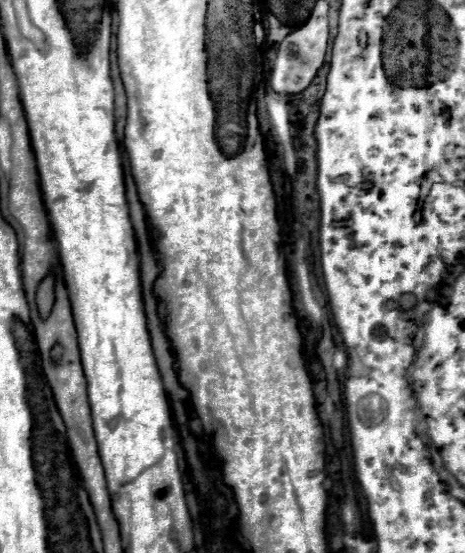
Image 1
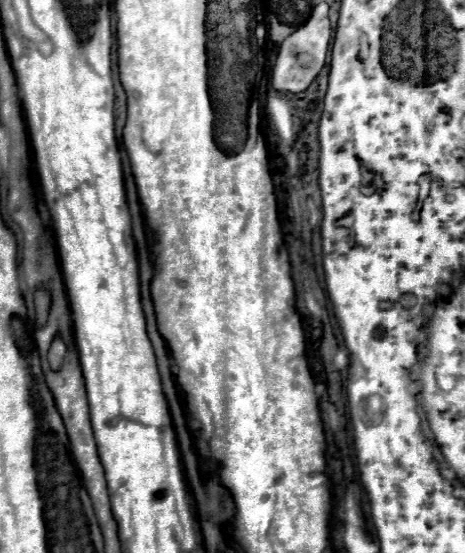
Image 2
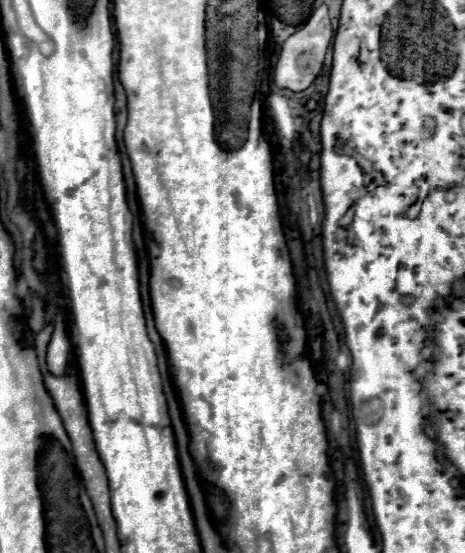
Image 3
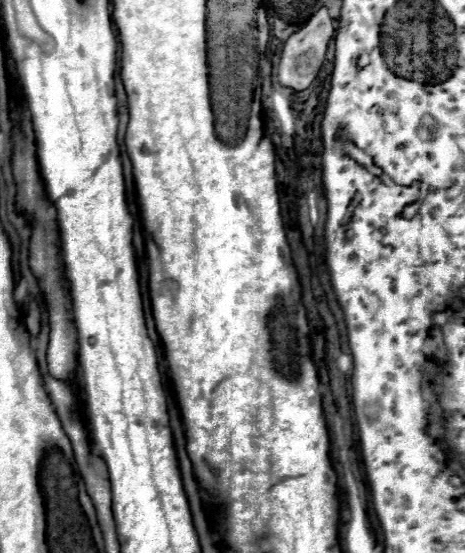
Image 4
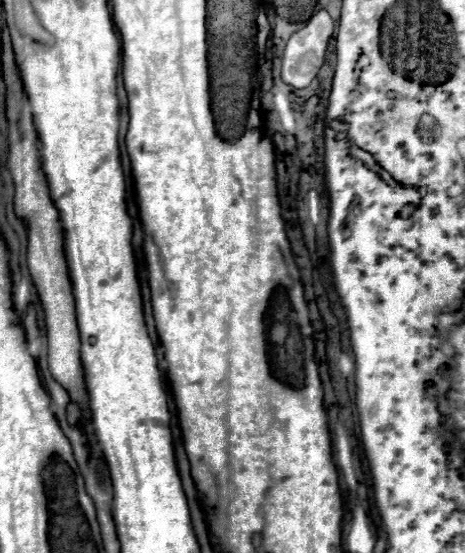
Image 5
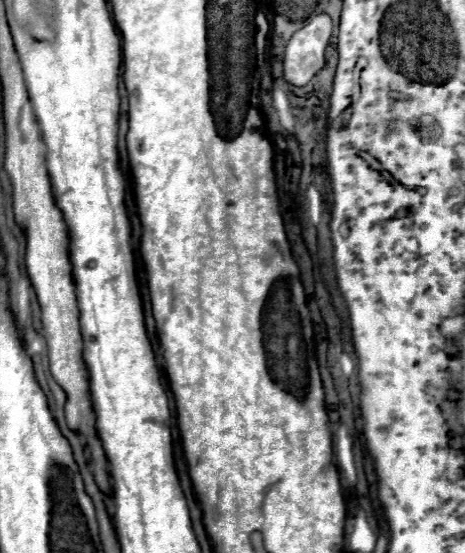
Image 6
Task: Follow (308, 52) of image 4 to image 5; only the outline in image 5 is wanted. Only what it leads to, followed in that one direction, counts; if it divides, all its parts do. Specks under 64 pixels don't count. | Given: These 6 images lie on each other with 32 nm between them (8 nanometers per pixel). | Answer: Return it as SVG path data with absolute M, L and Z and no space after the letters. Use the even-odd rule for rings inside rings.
M320 10L302 30L290 36L282 56L282 80L294 88L306 88L324 64L330 38L332 18Z

